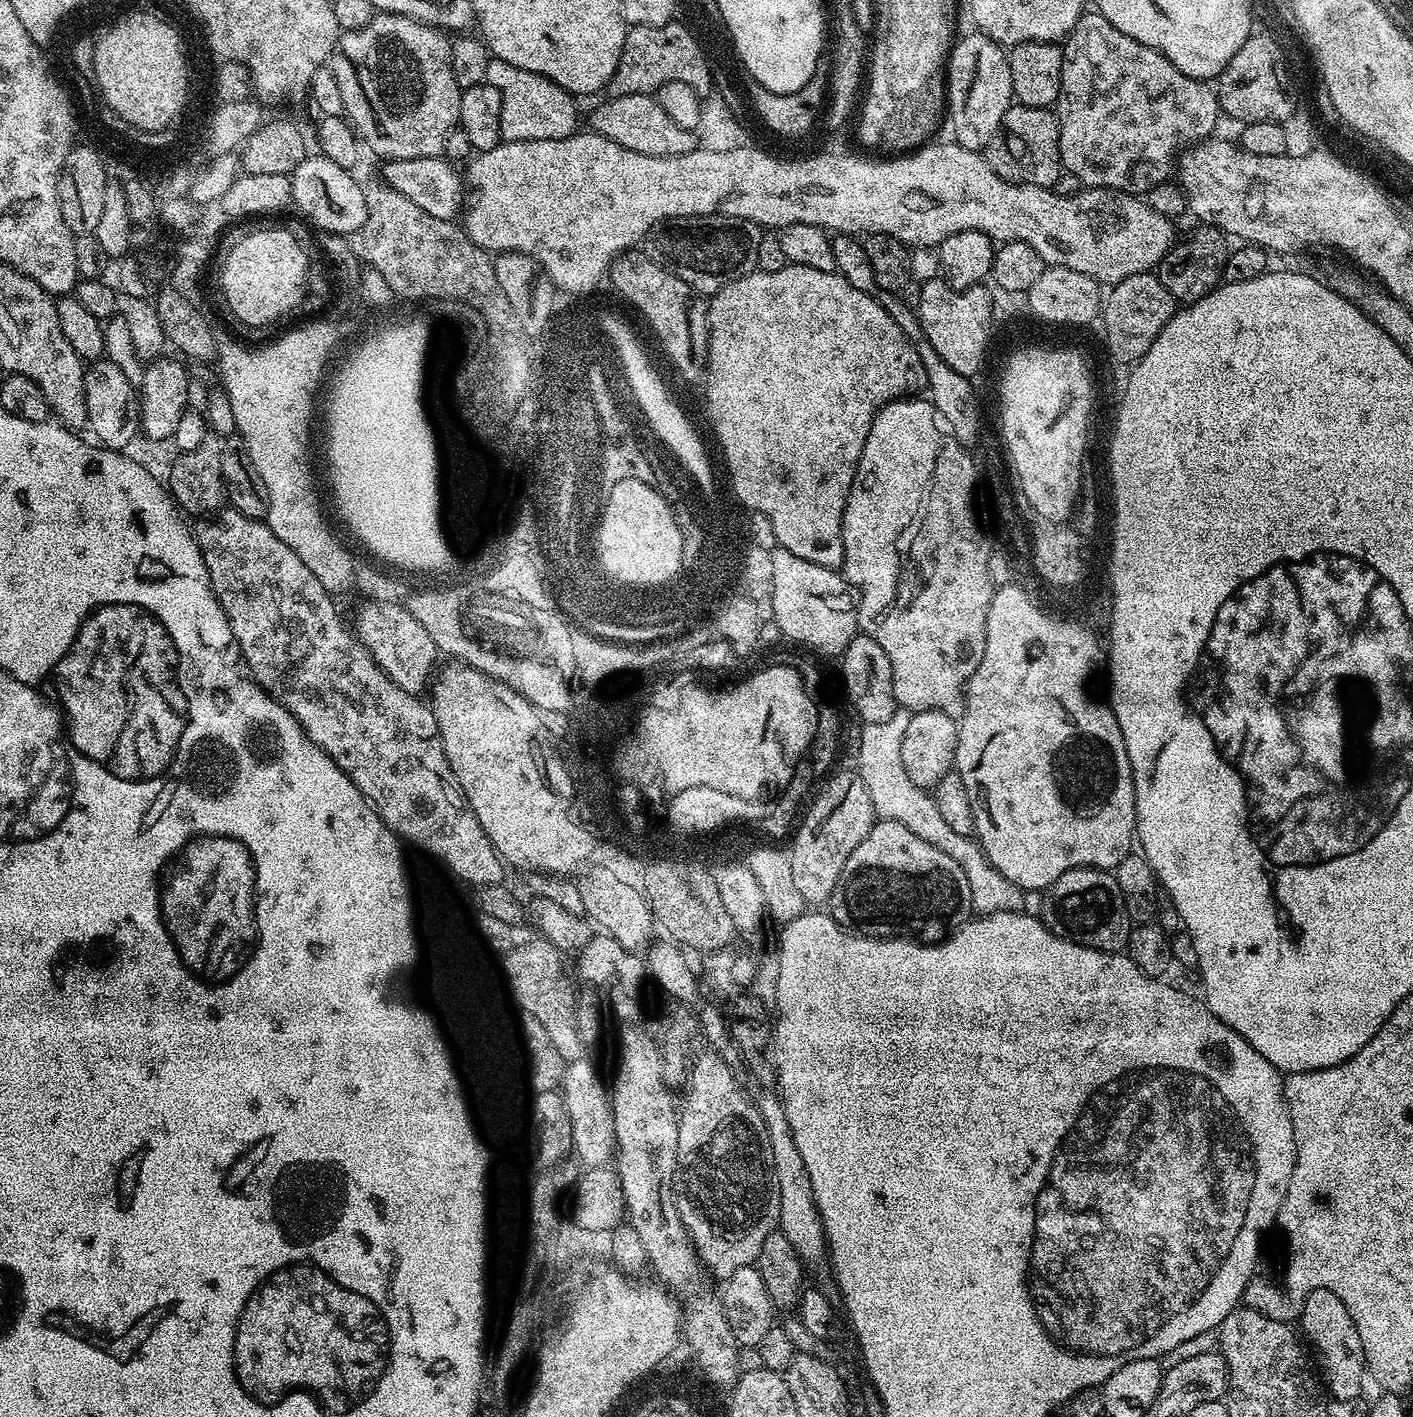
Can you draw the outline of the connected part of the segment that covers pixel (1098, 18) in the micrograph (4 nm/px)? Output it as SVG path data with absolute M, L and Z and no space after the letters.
M1098 10L1085 11L1080 21L1074 26L1072 33L1063 41L1062 47L1064 50L1062 86L1054 105L1054 115L1060 121L1060 163L1063 171L1067 175L1069 172L1074 179L1081 180L1084 188L1109 188L1119 192L1147 194L1165 183L1171 177L1168 176L1171 172L1173 175L1178 164L1178 157L1185 148L1199 144L1200 141L1209 139L1215 133L1212 131L1216 128L1216 119L1221 119L1222 116L1220 103L1216 100L1215 87L1211 83L1195 80L1182 74L1182 70L1178 70L1178 66L1174 66L1174 62L1170 62L1161 52L1122 34L1122 30L1115 28Z

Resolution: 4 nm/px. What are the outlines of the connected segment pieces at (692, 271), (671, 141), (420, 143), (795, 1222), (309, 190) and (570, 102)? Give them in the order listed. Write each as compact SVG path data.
M687 216L661 220L644 235L643 255L686 282L697 294L715 294L738 278L757 271L760 225L729 216Z
M639 92L629 96L614 96L605 101L605 104L598 105L592 112L591 131L618 142L618 146L626 150L651 156L681 156L698 146L697 133L672 121L666 115L666 110L662 110L662 106L656 101L655 95Z
M380 12L348 39L352 40L345 39L342 50L332 53L330 67L336 79L339 107L355 127L359 139L367 147L369 144L384 160L440 156L444 151L444 143L448 141L448 133L457 127L460 118L462 89L454 82L449 37L441 29L431 28L408 16Z
M782 1120L777 1121L777 1124L771 1125L768 1137L766 1139L766 1148L770 1150L768 1153L770 1164L776 1167L778 1176L778 1228L788 1242L793 1253L803 1262L816 1262L823 1259L826 1245L824 1242L824 1230L821 1226L820 1218L816 1212L816 1206L812 1200L811 1192L808 1189L807 1183L801 1178L796 1178L795 1171L800 1168L800 1159L798 1158L796 1147L793 1144L792 1136L788 1132L788 1126Z
M322 154L315 155L305 155L304 161L290 174L292 204L300 207L321 228L322 233L351 237L351 232L359 233L363 229L368 217L364 188L352 177L353 173L349 169L338 166L338 162Z
M493 58L490 66L486 66L486 82L502 98L500 134L504 140L561 140L576 135L577 97L550 78Z

